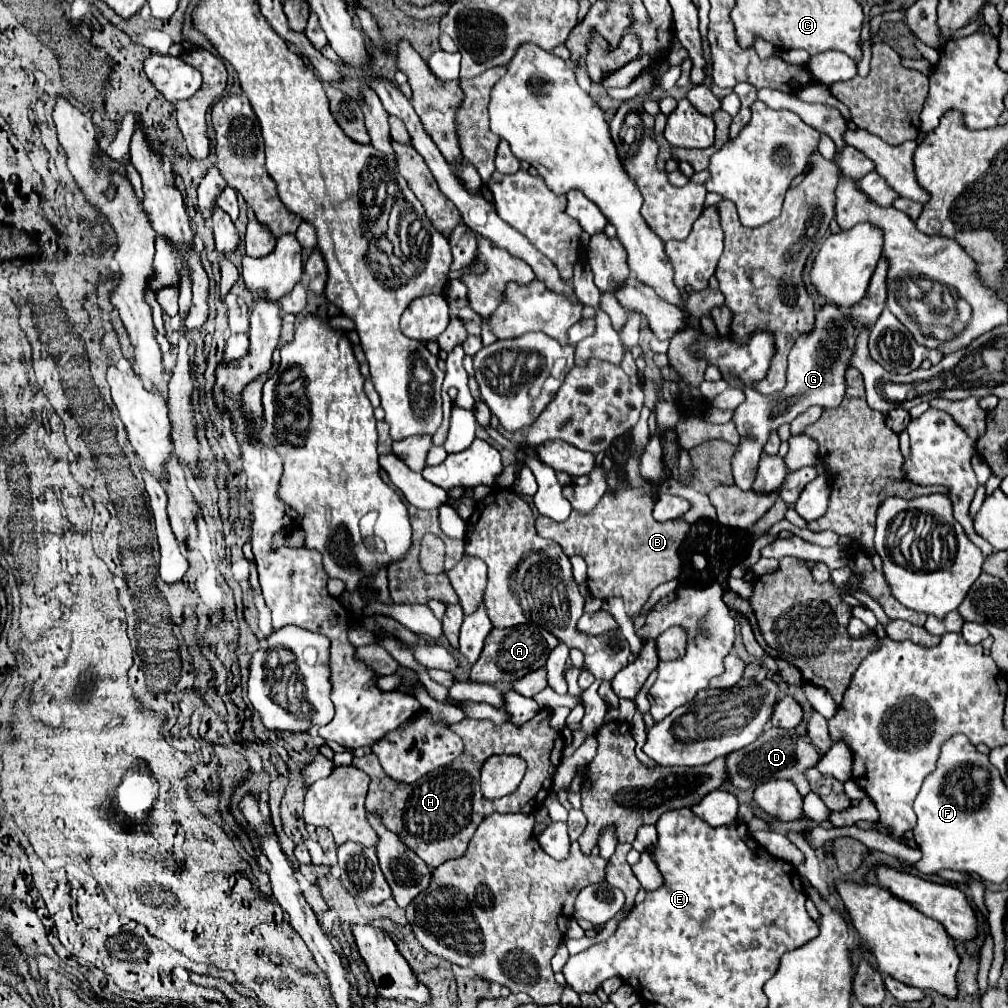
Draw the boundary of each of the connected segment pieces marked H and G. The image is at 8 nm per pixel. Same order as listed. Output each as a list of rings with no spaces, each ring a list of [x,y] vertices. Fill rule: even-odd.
[[[539,710],[529,722],[521,726],[515,724],[497,726],[491,720],[465,718],[453,724],[451,728],[465,744],[463,754],[457,756],[451,764],[443,766],[445,770],[427,774],[427,778],[419,778],[413,784],[403,784],[387,776],[379,764],[379,758],[373,752],[361,758],[353,758],[353,766],[369,774],[371,778],[365,806],[369,812],[377,812],[383,818],[385,826],[395,834],[399,834],[401,840],[411,850],[417,850],[417,854],[431,868],[437,868],[445,860],[459,858],[465,854],[471,836],[475,834],[475,830],[479,828],[485,816],[493,812],[531,814],[549,796],[553,774],[561,762],[561,754],[565,748],[561,732],[551,728],[549,720],[551,720],[551,710]],[[497,752],[513,752],[525,758],[527,772],[521,780],[521,786],[513,794],[507,794],[505,798],[497,798],[491,802],[481,796],[479,772],[485,758]]]
[[[825,304],[815,316],[813,330],[809,334],[799,336],[789,352],[785,388],[779,390],[777,394],[767,394],[767,396],[759,394],[757,390],[745,390],[745,402],[739,404],[733,412],[733,422],[741,436],[737,452],[731,460],[737,488],[751,490],[757,476],[757,466],[763,446],[767,444],[771,432],[775,432],[783,424],[791,424],[809,406],[835,408],[841,404],[847,388],[845,372],[853,356],[855,340],[857,336],[851,322],[847,320],[847,314],[841,312],[841,308],[835,304]]]

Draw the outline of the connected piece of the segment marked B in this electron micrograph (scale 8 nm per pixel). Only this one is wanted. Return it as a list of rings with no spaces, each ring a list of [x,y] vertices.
[[[639,454],[629,456],[623,468],[623,480],[627,486],[617,492],[607,492],[589,514],[573,510],[565,522],[555,522],[547,516],[539,516],[535,522],[541,538],[555,540],[567,556],[577,554],[587,562],[589,592],[599,600],[607,600],[611,596],[623,598],[627,616],[641,610],[653,588],[681,574],[683,562],[679,546],[689,532],[689,524],[685,520],[657,522],[651,516],[661,484],[643,478],[639,472],[639,460]]]

